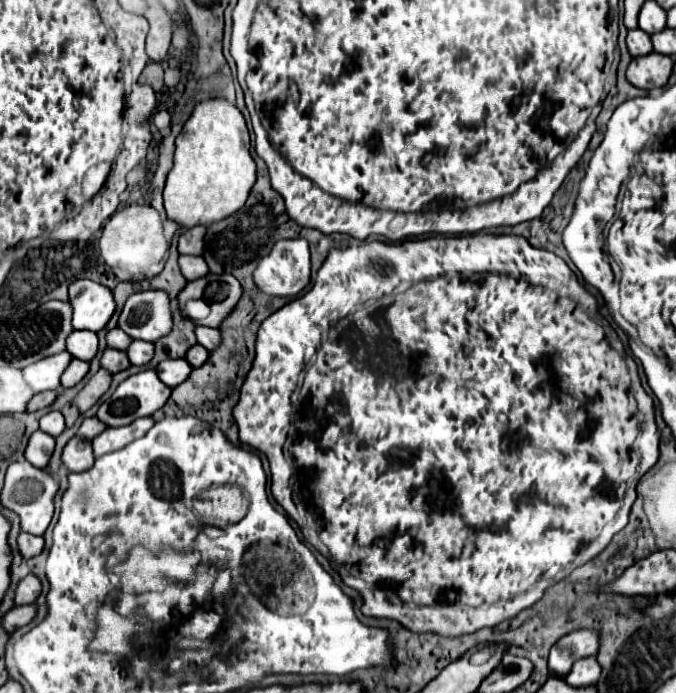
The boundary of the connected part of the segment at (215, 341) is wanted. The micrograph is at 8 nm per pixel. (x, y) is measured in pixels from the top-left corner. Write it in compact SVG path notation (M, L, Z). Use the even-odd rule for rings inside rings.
M196 327L196 337L198 337L198 343L208 351L214 351L220 345L220 329Z

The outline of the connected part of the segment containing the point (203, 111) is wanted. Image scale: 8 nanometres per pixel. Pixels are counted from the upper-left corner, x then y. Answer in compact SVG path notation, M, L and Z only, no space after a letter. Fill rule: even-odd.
M208 99L194 107L184 133L176 137L174 167L164 189L164 207L170 221L182 229L212 225L244 207L256 183L256 163L250 157L250 135L244 115L226 99Z

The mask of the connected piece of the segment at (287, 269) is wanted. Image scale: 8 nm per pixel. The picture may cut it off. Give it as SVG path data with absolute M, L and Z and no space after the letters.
M306 239L278 241L256 271L256 285L278 297L294 297L310 283L310 251Z

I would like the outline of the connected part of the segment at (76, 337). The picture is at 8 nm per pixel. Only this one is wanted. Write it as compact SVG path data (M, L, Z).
M72 331L68 337L68 351L76 359L92 361L98 353L98 337L94 331Z

